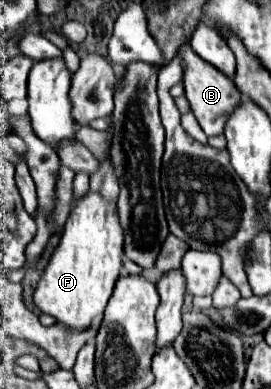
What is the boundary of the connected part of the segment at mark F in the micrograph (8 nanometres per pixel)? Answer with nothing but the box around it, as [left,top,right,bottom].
[34,191,124,331]

